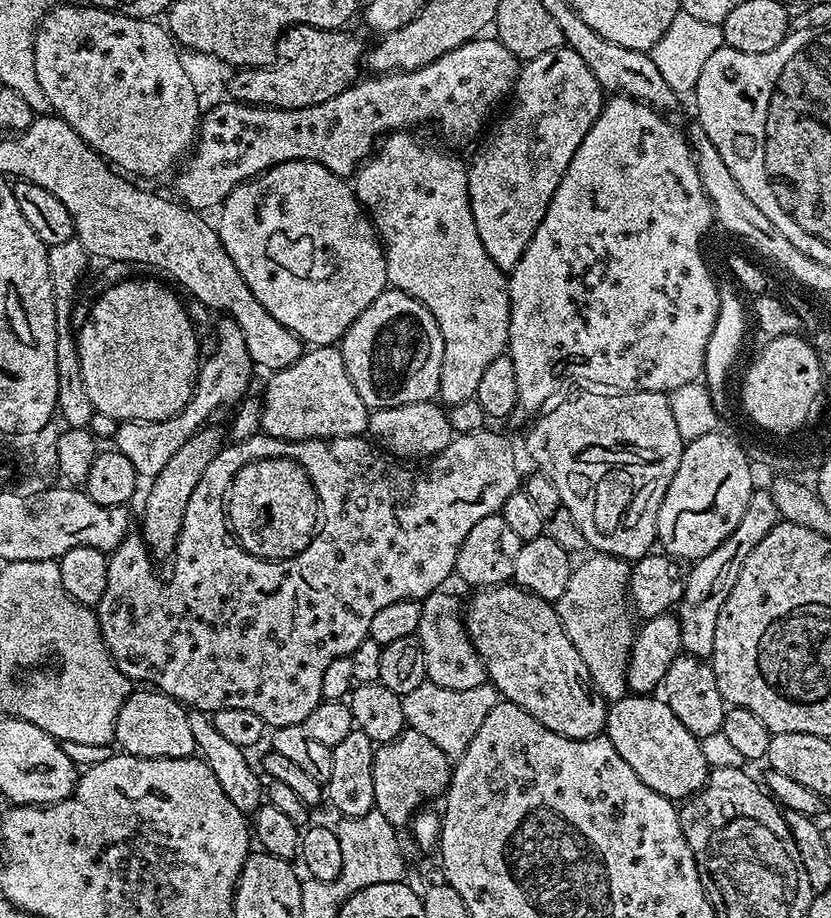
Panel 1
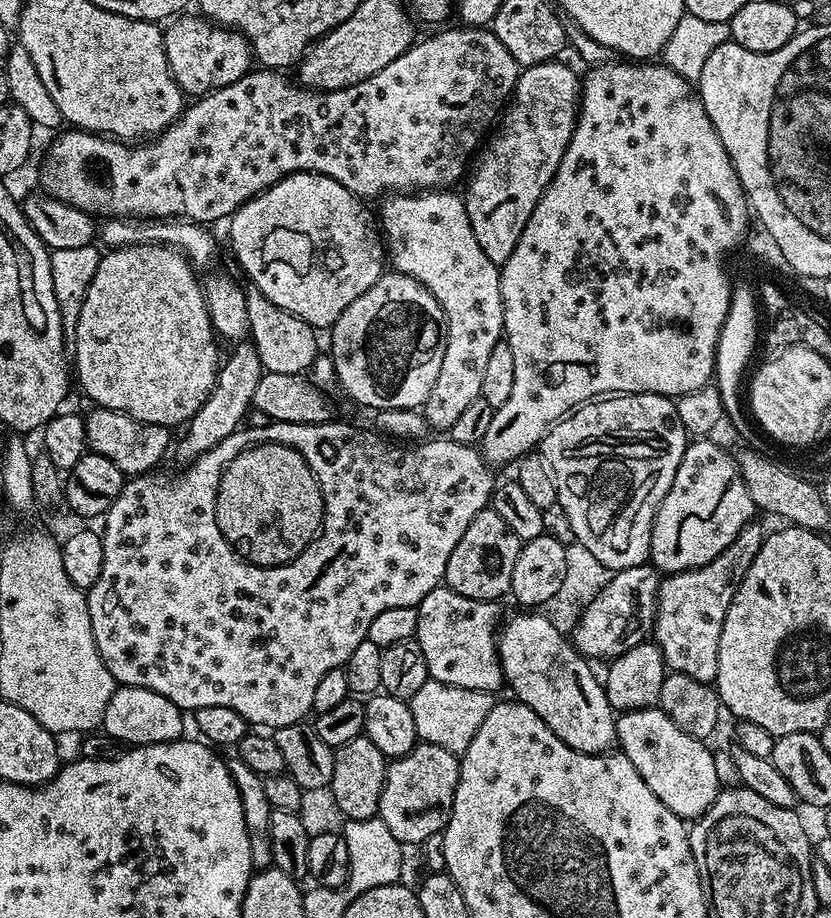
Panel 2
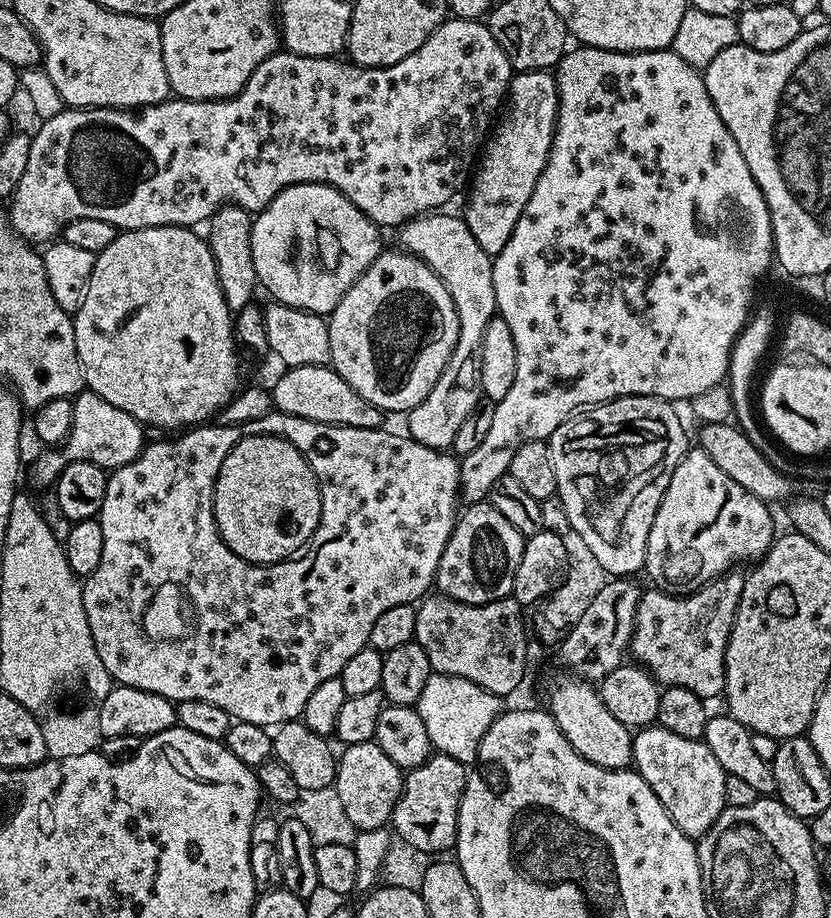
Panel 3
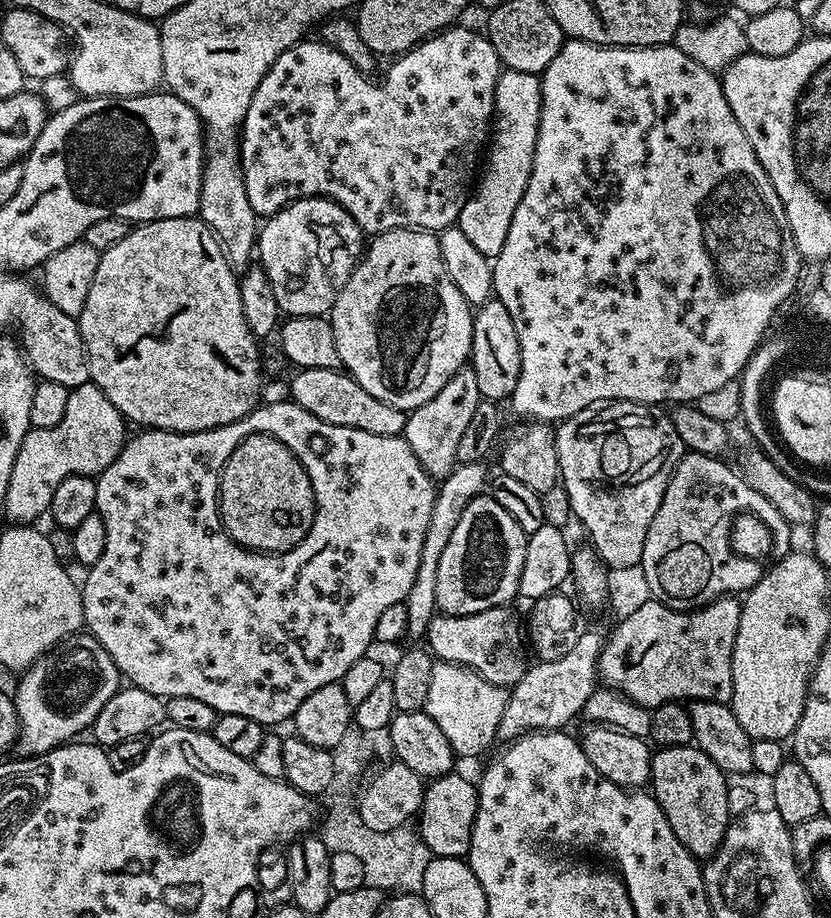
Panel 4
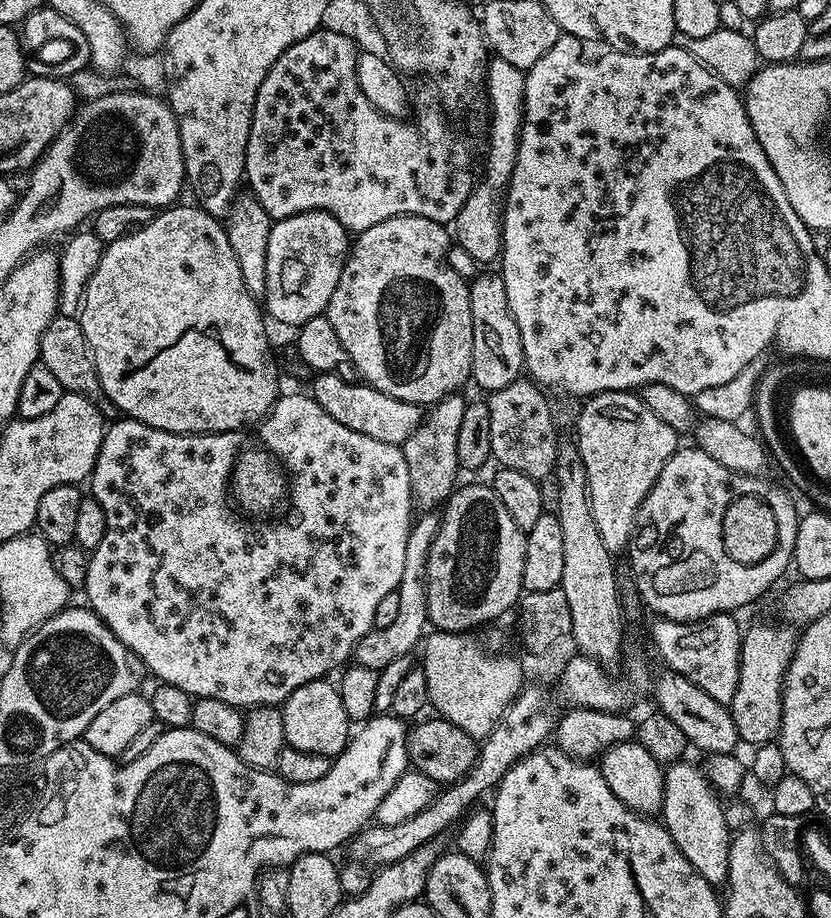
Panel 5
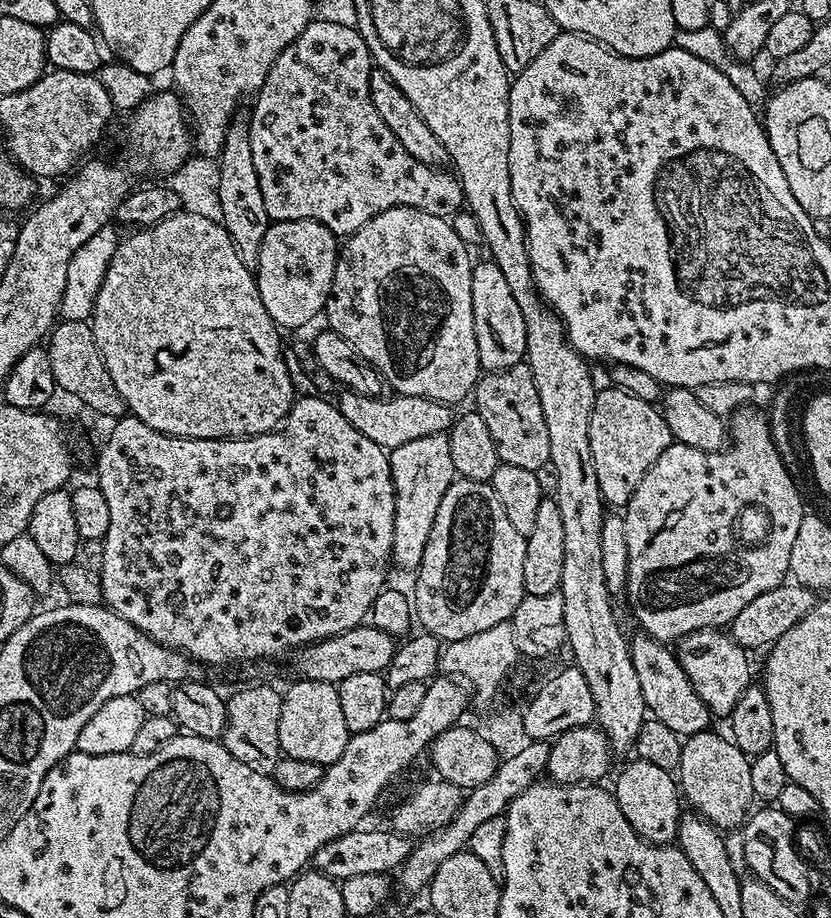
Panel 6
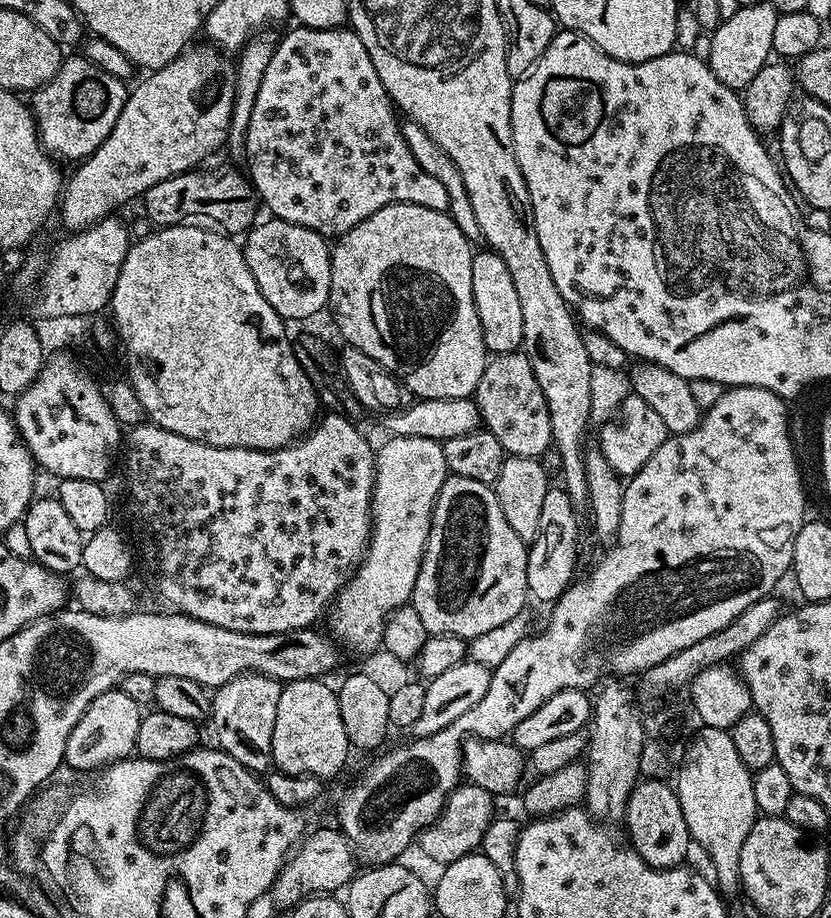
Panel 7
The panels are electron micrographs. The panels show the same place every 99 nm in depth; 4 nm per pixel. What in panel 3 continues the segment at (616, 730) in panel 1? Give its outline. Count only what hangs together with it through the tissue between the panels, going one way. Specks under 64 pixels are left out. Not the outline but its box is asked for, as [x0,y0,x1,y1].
[632,726,730,838]

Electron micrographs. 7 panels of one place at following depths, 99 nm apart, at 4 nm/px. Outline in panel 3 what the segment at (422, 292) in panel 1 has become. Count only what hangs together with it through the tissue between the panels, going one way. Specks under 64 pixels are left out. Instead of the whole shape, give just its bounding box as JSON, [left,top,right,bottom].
[398,210,497,450]

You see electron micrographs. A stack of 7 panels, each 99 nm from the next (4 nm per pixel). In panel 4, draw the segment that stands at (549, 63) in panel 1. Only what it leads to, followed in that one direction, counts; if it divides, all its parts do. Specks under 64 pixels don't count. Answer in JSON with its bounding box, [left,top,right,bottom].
[458,68,542,258]

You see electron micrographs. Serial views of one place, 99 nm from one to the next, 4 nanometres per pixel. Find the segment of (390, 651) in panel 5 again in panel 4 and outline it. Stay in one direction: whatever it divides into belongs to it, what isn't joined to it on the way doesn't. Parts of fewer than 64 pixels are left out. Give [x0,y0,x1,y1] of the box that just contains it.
[403,463,490,637]

